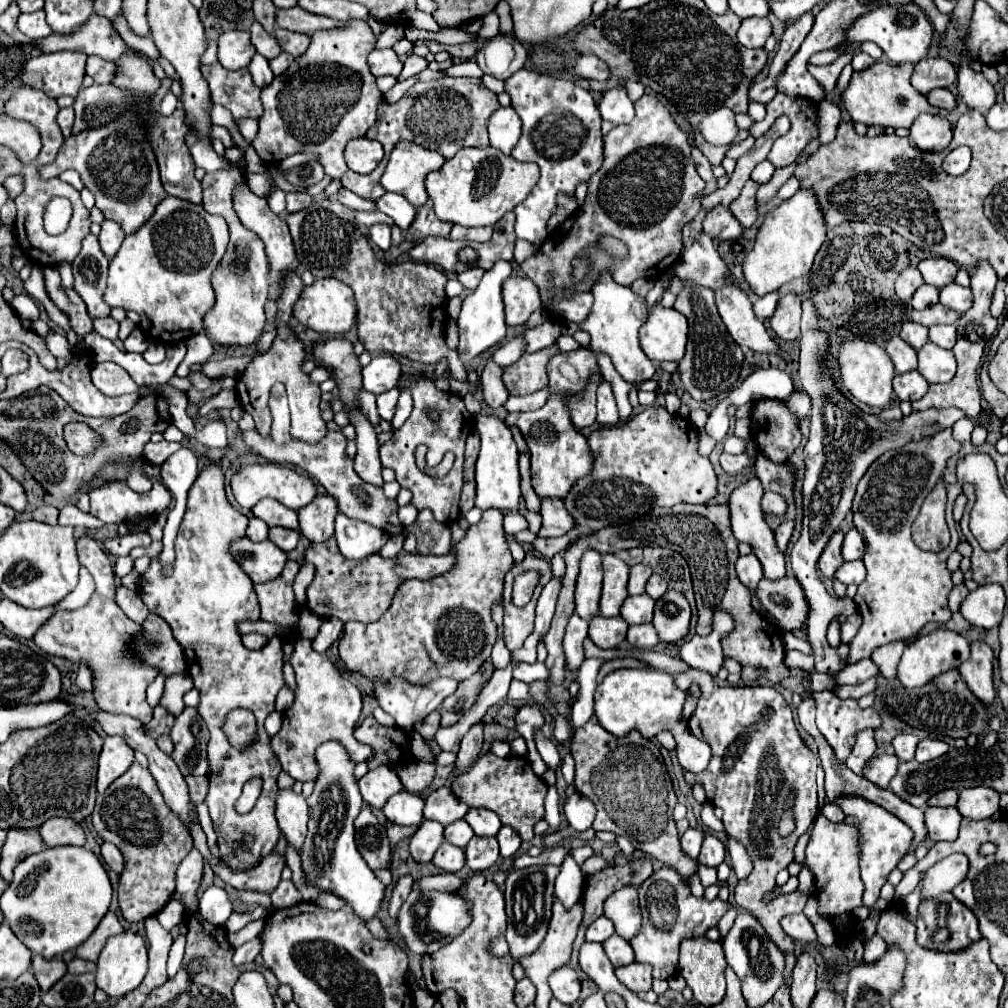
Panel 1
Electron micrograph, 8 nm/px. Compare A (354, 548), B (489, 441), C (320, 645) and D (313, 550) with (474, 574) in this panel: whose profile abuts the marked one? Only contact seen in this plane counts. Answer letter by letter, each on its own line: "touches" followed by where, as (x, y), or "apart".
A: apart
B: touches (495, 508)
C: touches (341, 633)
D: touches (399, 587)

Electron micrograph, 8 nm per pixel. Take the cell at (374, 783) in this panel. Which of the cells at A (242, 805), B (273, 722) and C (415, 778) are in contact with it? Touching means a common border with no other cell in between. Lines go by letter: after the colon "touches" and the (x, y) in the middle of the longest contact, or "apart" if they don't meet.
A: apart
B: apart
C: touches (398, 777)

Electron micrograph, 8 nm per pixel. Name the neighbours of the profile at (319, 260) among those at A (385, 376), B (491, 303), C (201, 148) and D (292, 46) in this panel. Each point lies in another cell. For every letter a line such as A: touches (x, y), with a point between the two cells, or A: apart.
A: touches (385, 353)
B: touches (460, 358)
C: apart
D: apart

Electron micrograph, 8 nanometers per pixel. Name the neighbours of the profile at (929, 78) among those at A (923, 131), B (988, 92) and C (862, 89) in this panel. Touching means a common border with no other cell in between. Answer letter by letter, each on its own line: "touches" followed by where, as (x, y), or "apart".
A: apart
B: touches (957, 75)
C: touches (911, 83)

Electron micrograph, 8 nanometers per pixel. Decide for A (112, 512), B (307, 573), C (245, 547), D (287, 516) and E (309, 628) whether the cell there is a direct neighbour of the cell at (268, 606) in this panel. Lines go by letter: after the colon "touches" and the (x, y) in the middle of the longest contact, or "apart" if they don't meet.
A: apart
B: touches (292, 588)
C: touches (274, 578)
D: apart
E: touches (297, 622)

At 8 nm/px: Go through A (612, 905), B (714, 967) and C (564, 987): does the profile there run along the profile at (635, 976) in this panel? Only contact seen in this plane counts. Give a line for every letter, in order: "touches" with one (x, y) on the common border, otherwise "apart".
A: apart
B: apart
C: apart

